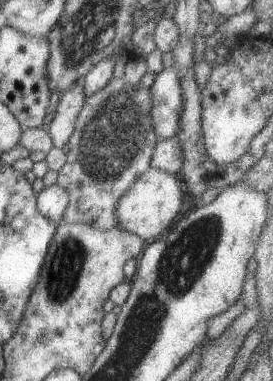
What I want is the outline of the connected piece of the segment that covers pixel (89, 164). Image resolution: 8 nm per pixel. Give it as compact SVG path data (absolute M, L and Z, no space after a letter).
M123 76L113 77L105 87L85 98L81 111L75 117L73 132L62 148L66 155L65 164L56 172L56 185L63 187L68 197L62 223L85 223L103 231L117 228L115 217L117 199L133 185L141 173L150 169L157 135L153 131L149 111L151 111L149 89L141 87L139 83L131 85Z

